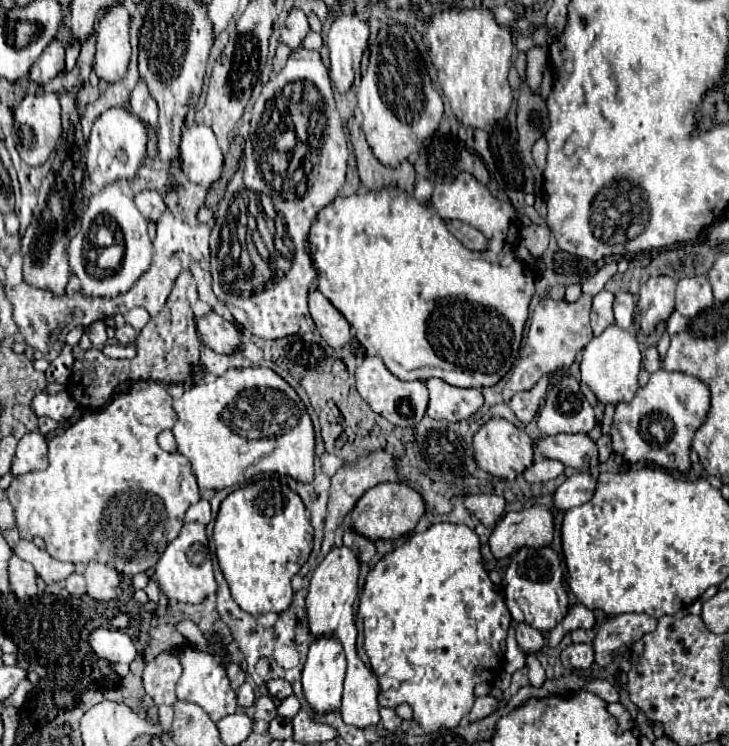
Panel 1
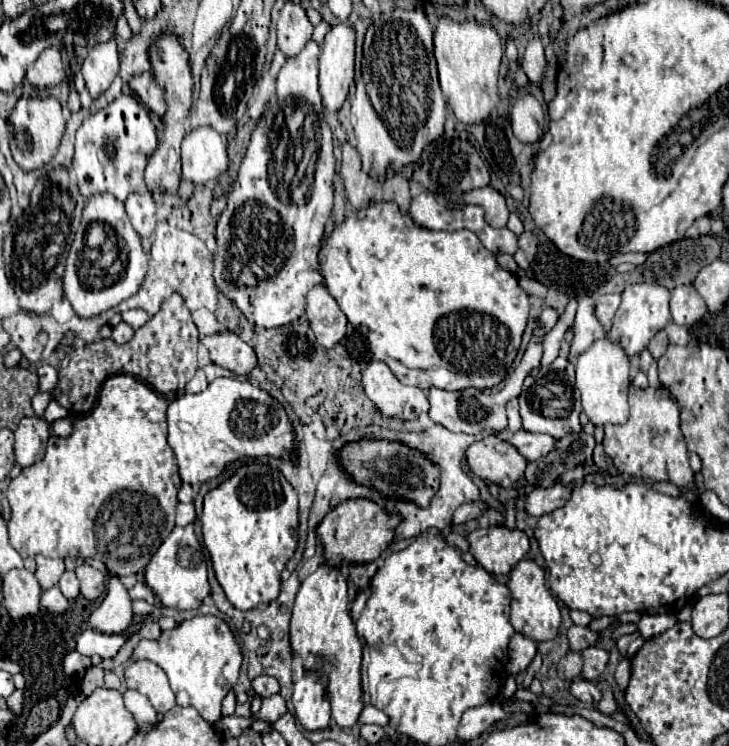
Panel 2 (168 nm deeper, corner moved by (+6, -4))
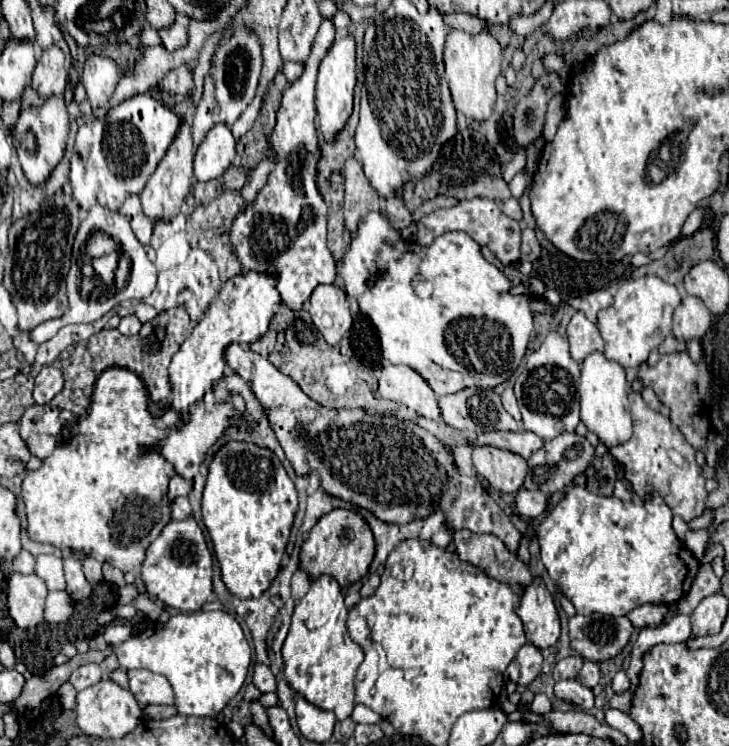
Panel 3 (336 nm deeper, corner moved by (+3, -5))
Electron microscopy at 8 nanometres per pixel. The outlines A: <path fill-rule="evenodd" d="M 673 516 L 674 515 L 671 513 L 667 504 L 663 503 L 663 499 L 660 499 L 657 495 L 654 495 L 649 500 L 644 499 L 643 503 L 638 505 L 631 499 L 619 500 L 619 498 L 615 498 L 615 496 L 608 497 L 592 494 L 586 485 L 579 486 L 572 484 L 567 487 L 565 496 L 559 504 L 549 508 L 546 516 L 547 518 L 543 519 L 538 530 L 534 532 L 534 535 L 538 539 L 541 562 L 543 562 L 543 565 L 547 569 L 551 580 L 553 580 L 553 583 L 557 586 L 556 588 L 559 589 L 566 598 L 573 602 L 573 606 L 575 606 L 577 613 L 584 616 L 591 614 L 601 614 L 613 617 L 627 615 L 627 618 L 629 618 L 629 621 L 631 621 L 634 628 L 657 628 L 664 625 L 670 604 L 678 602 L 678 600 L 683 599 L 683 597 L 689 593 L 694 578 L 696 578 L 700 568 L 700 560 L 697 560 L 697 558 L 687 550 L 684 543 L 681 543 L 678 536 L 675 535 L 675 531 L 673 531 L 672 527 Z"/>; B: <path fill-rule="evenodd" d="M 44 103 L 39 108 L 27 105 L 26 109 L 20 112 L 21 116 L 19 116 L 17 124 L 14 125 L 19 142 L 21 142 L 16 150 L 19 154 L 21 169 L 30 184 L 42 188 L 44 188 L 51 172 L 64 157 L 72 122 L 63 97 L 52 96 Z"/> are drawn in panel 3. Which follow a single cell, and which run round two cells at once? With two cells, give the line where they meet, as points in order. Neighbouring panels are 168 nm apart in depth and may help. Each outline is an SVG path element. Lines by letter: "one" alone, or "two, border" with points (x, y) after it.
A: two, border (668, 607), (664, 603), (647, 602), (637, 605), (626, 614)
B: one

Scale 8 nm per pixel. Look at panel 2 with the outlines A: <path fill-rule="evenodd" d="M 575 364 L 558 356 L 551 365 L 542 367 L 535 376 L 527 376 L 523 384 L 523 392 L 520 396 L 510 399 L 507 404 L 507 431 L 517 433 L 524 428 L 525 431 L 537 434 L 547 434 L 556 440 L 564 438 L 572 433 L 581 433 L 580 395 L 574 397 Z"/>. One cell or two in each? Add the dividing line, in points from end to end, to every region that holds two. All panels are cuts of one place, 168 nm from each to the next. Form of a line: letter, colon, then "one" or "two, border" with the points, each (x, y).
A: two, border (519, 396), (519, 414), (523, 427)

